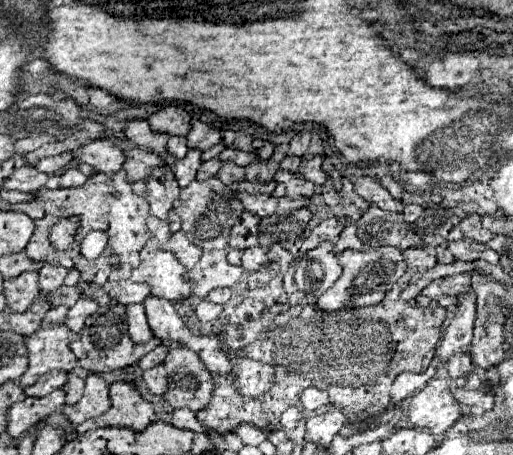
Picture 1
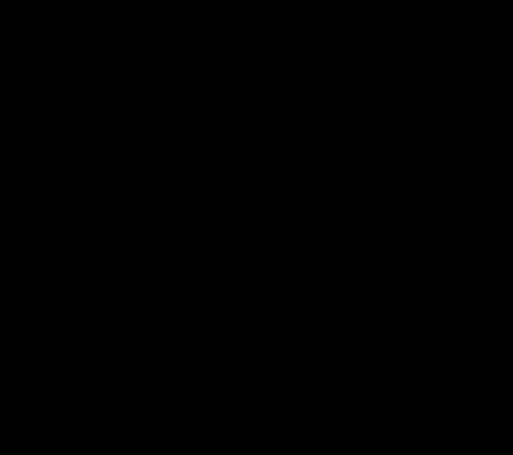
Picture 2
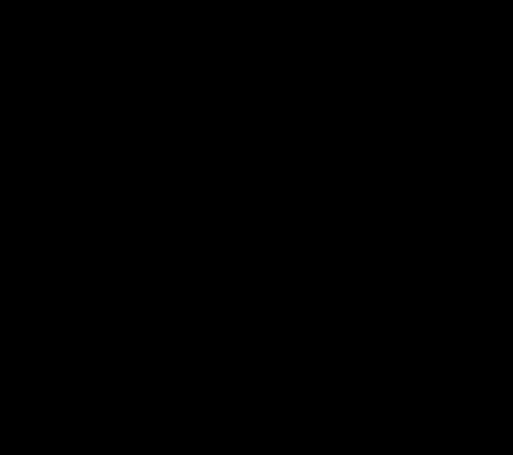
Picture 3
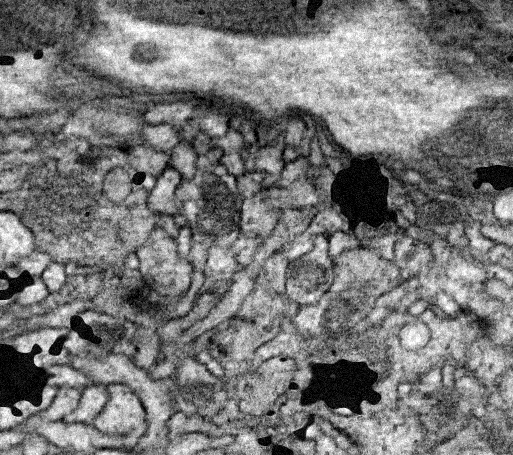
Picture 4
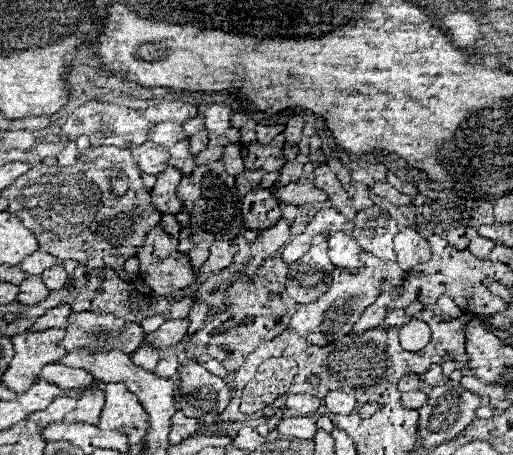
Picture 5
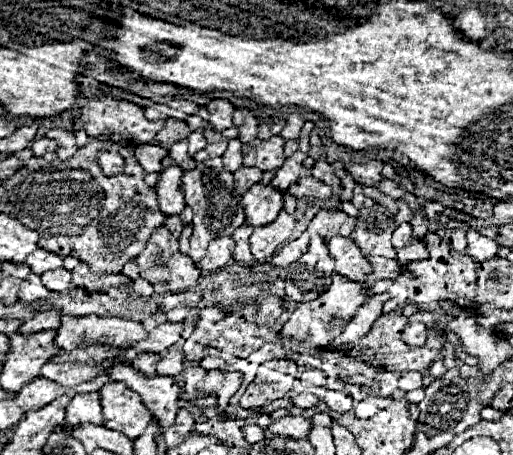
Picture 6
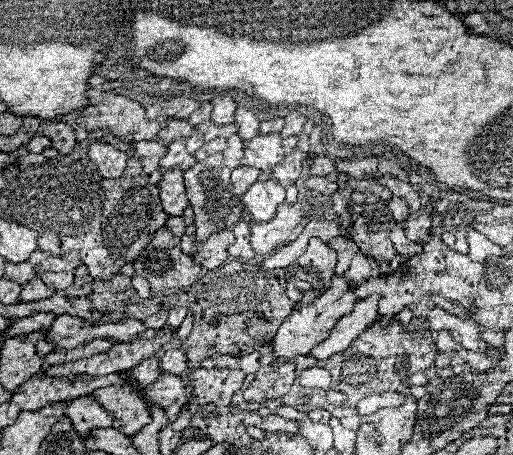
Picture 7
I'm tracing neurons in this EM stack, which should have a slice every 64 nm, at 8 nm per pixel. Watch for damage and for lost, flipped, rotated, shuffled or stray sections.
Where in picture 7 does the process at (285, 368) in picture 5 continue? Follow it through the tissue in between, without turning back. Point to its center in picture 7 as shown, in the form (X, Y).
(274, 381)

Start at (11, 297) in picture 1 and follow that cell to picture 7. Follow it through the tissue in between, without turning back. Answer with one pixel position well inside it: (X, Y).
(35, 290)

